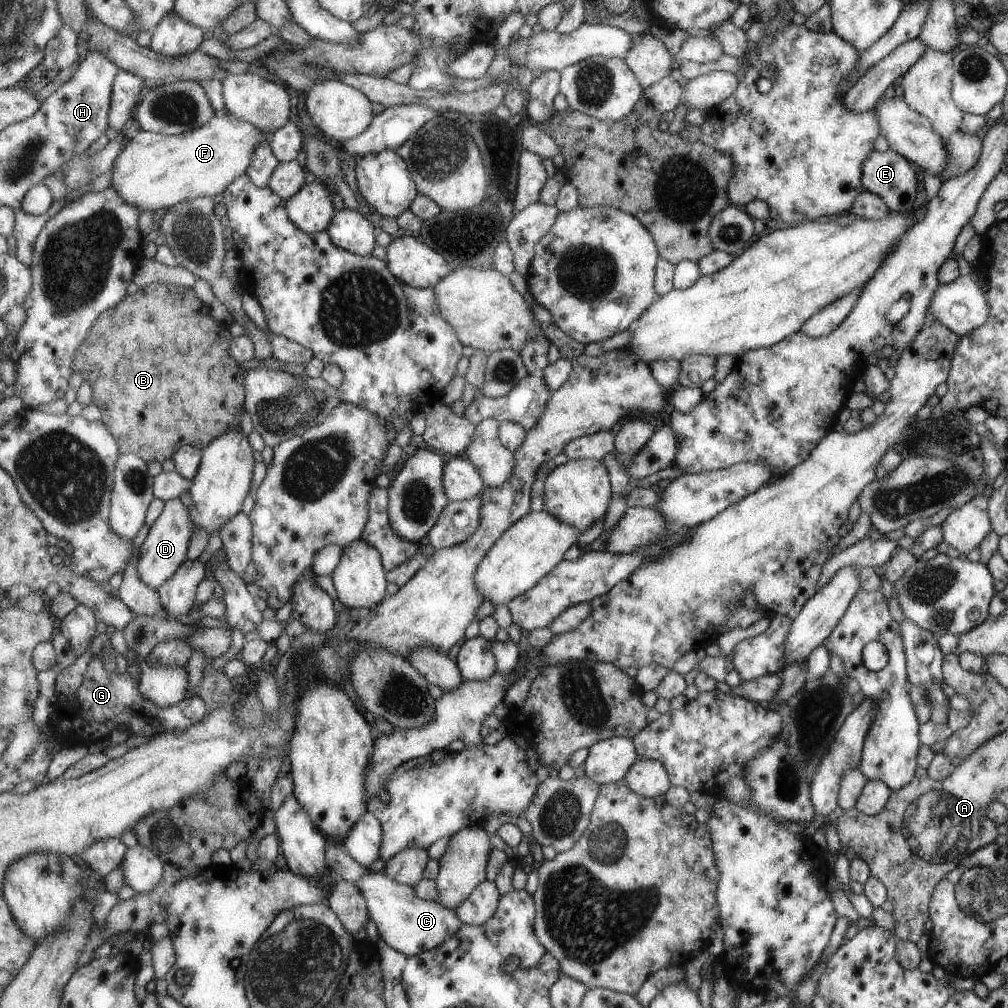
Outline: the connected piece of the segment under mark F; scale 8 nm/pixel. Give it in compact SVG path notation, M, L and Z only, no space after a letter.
M228 110L217 111L207 124L178 136L142 130L132 140L126 141L124 150L115 160L112 167L112 186L115 186L121 198L125 198L125 202L135 204L142 212L157 212L160 208L173 208L185 200L224 195L237 178L247 173L253 162L253 154L263 142L270 141L270 138L271 135L253 122L247 122Z

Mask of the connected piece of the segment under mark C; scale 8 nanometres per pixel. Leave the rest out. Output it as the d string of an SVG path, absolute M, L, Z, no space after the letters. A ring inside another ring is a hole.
M367 870L356 885L368 900L370 918L377 923L385 942L408 957L441 946L464 925L455 909L447 908L437 901L419 898L415 887L395 882L383 871L375 873Z

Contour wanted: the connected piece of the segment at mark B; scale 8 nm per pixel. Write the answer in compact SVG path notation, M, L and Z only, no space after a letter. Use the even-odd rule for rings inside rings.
M155 282L139 290L132 296L126 297L118 306L107 310L95 322L87 342L77 352L76 361L73 362L73 370L82 375L83 380L91 382L93 386L93 404L102 412L101 421L109 428L111 435L120 443L121 455L134 453L150 463L165 462L173 459L173 456L183 446L192 445L204 451L217 438L229 430L241 430L241 418L243 418L245 405L245 376L247 370L239 366L239 362L232 356L233 336L227 330L228 326L213 319L212 312L205 302L201 302L193 288L177 286L172 283Z

